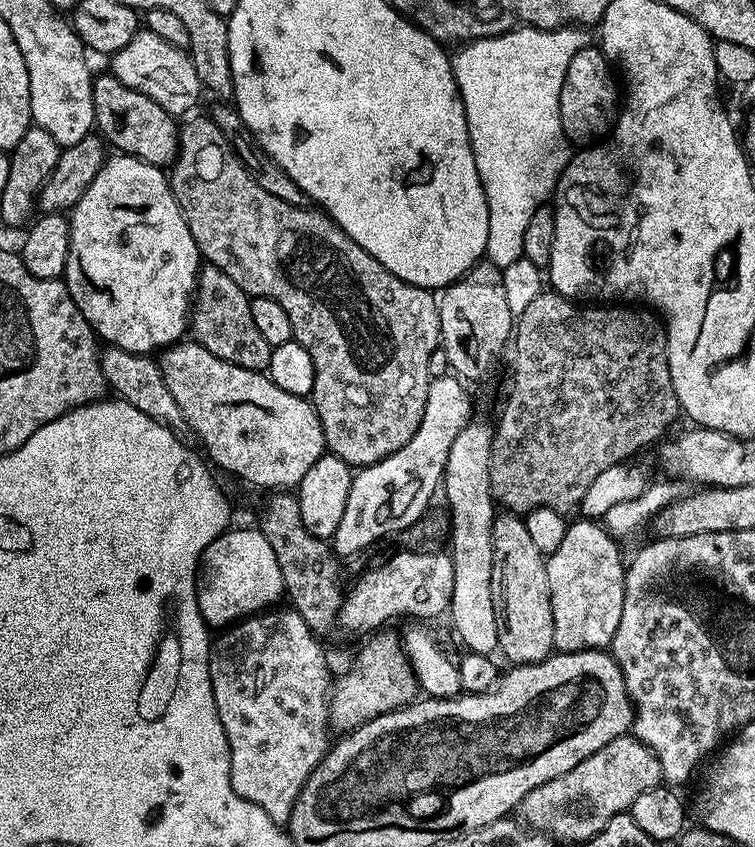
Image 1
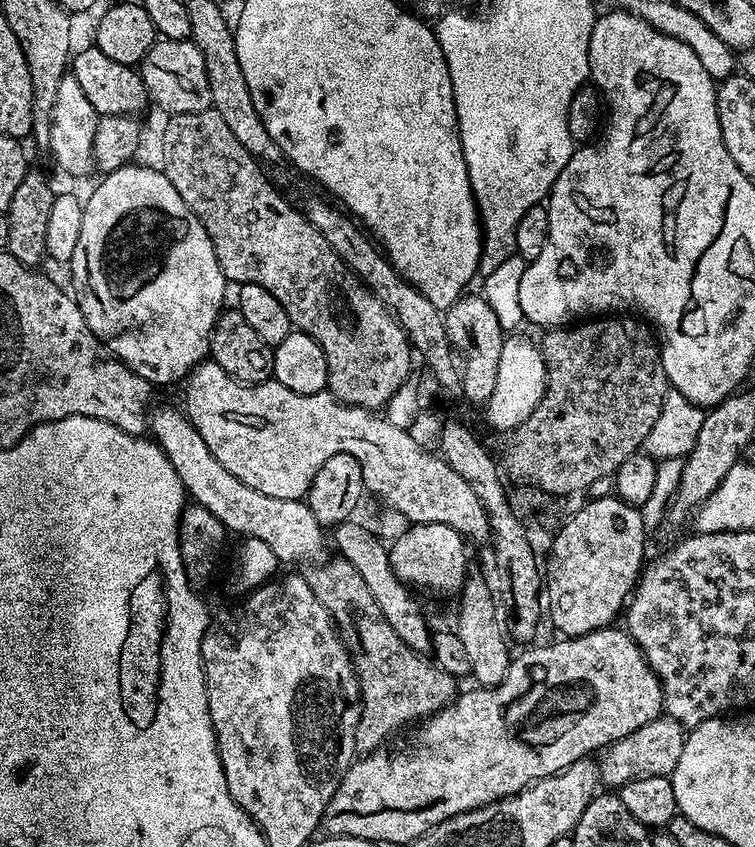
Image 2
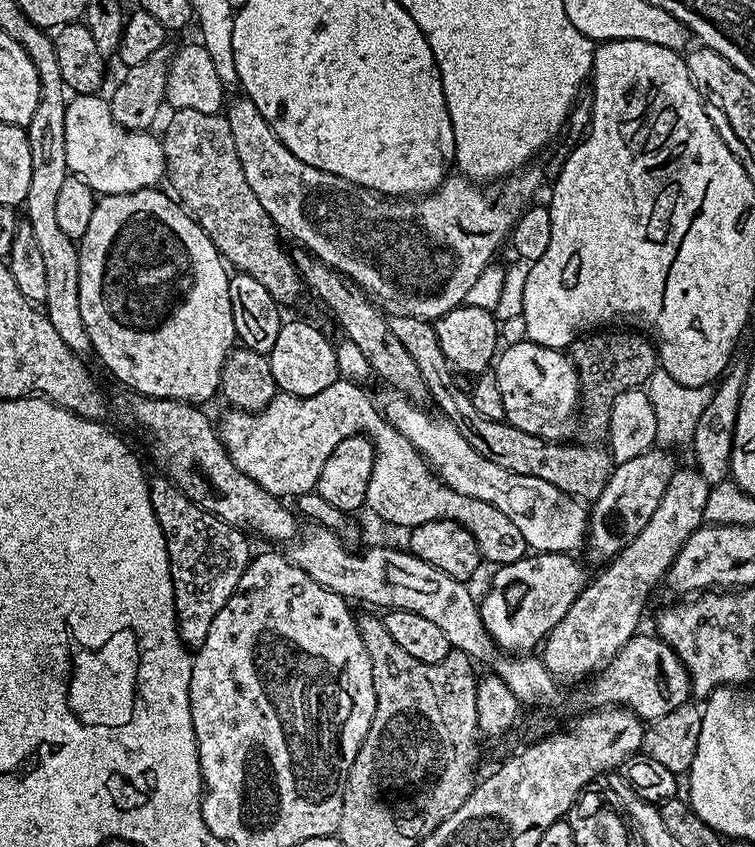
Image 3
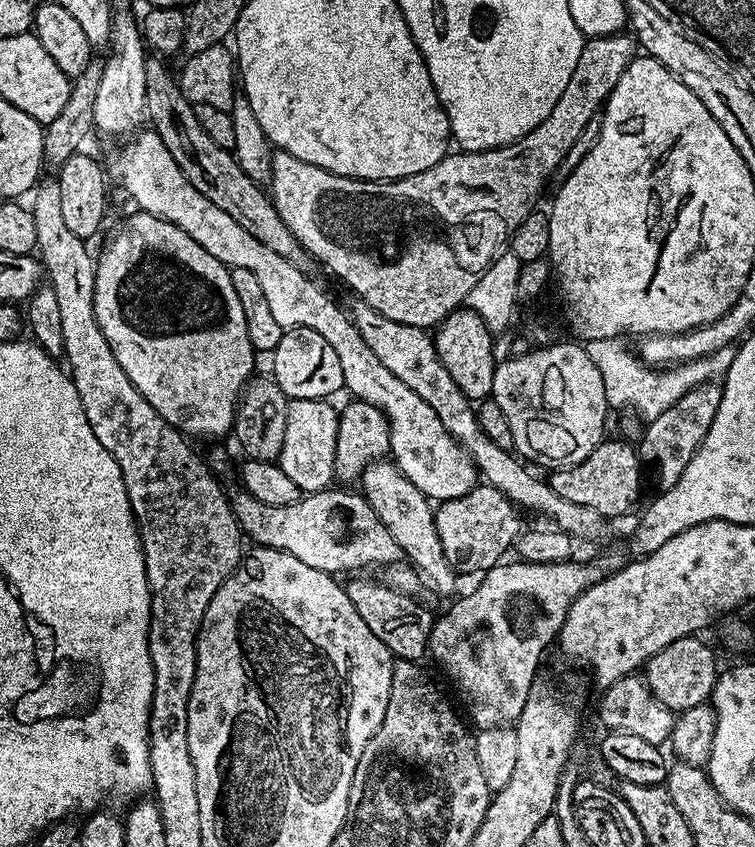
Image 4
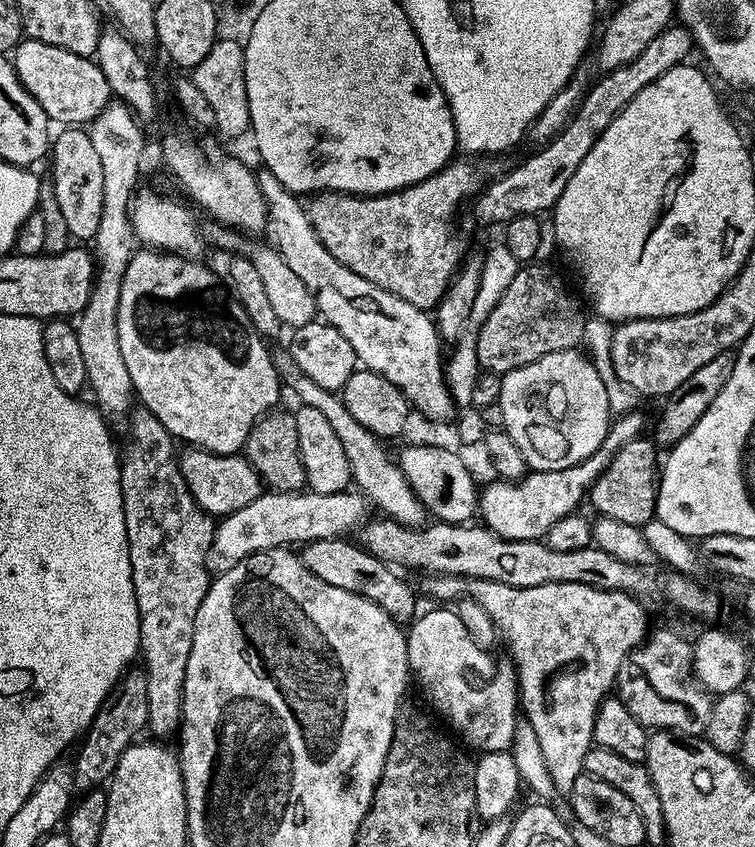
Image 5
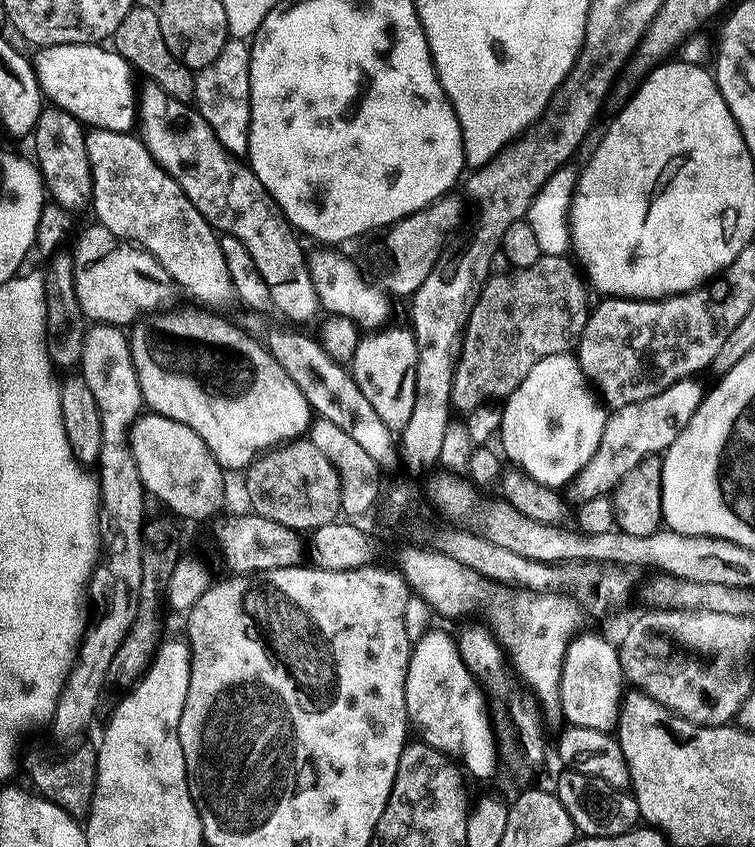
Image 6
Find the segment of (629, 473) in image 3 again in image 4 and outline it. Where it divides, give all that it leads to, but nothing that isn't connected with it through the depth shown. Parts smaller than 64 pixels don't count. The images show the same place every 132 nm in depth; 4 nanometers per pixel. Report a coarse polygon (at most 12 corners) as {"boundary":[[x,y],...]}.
{"boundary":[[700,384],[647,421],[638,441],[673,488],[718,414],[724,389]]}

